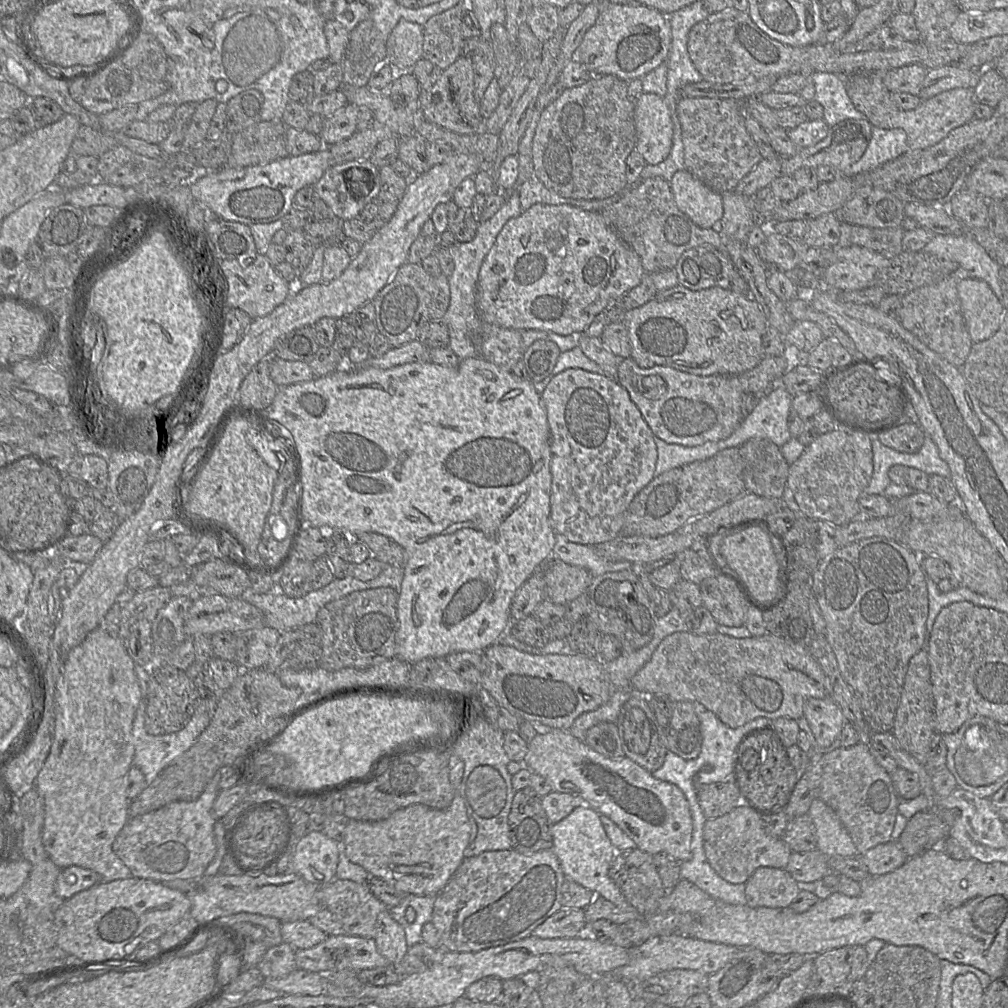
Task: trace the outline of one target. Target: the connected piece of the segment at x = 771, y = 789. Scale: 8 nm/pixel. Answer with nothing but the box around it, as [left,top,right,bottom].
[733,729,797,813]

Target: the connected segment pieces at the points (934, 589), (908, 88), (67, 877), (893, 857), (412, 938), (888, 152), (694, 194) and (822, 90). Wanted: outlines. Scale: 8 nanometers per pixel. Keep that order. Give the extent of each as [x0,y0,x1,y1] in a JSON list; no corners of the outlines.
[[924,577,998,648],[883,64,928,96],[55,866,100,900],[859,840,908,876],[387,895,435,947],[839,128,908,177],[670,169,723,228],[810,71,866,127]]

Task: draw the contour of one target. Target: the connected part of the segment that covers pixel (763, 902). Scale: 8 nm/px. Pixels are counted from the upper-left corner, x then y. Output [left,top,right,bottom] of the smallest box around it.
[745,867,799,907]

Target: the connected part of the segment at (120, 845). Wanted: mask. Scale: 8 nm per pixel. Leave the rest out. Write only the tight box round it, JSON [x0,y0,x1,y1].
[113,771,220,881]

